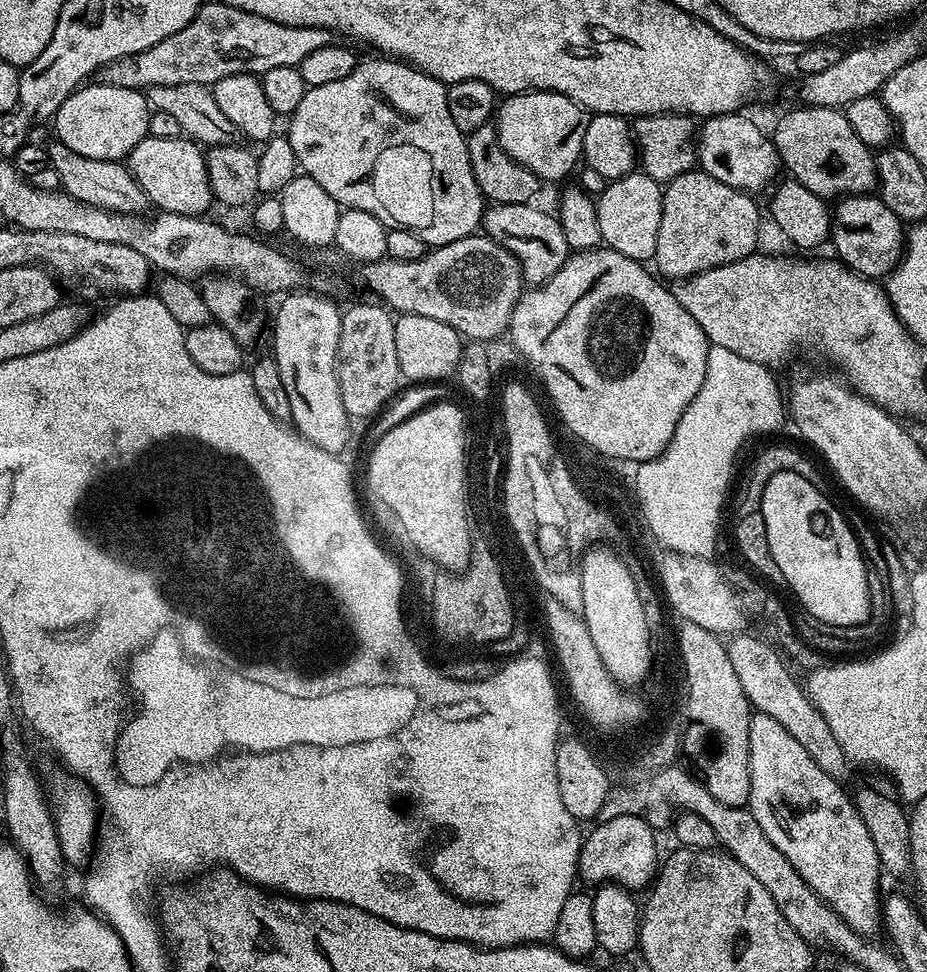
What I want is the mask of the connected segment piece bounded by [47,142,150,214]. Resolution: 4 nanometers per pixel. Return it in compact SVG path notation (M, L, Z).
M59 142L47 145L48 163L58 170L60 188L83 204L89 204L95 208L105 208L108 212L131 212L144 214L149 211L150 205L142 186L132 177L132 171L127 163L119 160L99 160L98 158L86 158L82 154L74 154L70 146Z

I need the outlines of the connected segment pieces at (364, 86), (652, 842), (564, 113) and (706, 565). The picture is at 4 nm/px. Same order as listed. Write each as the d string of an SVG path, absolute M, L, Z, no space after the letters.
M395 58L376 59L380 60L368 60L365 64L364 61L357 63L356 68L350 70L346 78L342 78L342 82L326 82L326 86L309 88L302 102L298 102L298 110L294 110L287 121L289 124L286 135L296 155L299 171L305 176L314 178L314 182L318 182L318 186L322 186L322 190L326 190L326 194L330 194L330 198L334 198L337 204L344 208L366 210L366 214L374 214L374 218L378 218L378 222L382 222L389 229L409 228L412 232L421 233L425 245L449 244L458 242L458 238L473 235L481 227L486 201L480 193L480 187L474 178L474 170L470 166L466 134L458 130L458 125L450 115L450 106L446 106L448 97L446 85L441 80L421 72L419 68L413 68L411 64Z
M619 816L609 820L600 820L595 825L592 833L583 837L580 846L580 862L578 865L578 876L581 881L599 886L602 884L621 884L623 888L637 890L636 888L647 889L653 883L658 871L658 856L656 860L656 836L657 833L642 818L637 816Z
M518 92L505 95L494 113L496 133L502 150L506 150L506 154L510 154L514 162L526 166L526 170L530 170L544 182L562 179L576 163L581 163L588 121L585 109L579 108L570 98L557 92Z
M664 554L660 560L658 584L667 603L672 603L673 610L681 616L679 618L681 621L702 626L702 630L710 630L717 634L725 634L724 632L732 634L743 629L740 627L743 626L744 620L746 621L746 613L738 603L725 573L723 571L720 573L712 563L711 559L699 556Z

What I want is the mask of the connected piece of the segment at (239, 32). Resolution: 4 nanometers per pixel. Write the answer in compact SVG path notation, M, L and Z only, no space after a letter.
M205 2L194 14L194 18L178 34L170 34L170 38L162 38L158 46L150 46L150 50L142 50L138 54L130 54L126 58L118 58L98 73L99 83L106 86L122 86L123 88L139 88L147 90L154 86L186 86L187 84L213 85L222 78L230 78L239 72L262 74L266 70L275 70L278 66L297 67L302 58L306 58L314 50L322 50L322 46L333 43L333 33L326 28L314 26L286 26L282 22L274 22L270 18L262 18L258 14L250 14L246 10L238 10L234 6L226 6L223 2Z

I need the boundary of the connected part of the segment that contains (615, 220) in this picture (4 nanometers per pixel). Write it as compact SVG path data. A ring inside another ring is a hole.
M633 170L628 175L605 183L604 191L595 197L598 230L601 231L602 241L607 247L613 248L618 254L626 254L626 258L634 258L641 262L648 262L656 255L658 246L658 226L662 226L662 202L664 188L654 178L644 172Z

